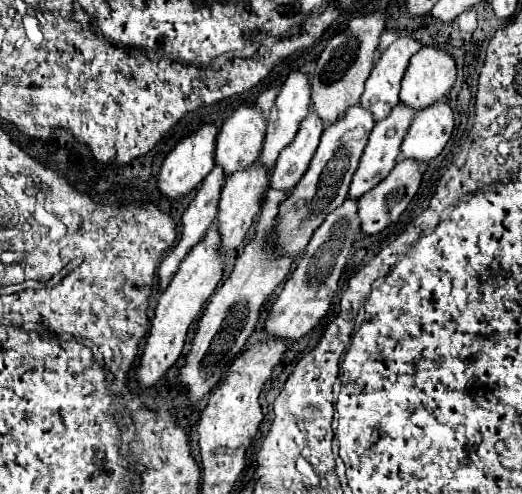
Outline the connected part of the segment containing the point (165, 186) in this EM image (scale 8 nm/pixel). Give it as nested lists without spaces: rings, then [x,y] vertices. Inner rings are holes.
[[[212,123],[202,125],[196,133],[192,133],[190,137],[186,137],[184,141],[180,141],[164,159],[160,175],[158,175],[158,191],[168,197],[168,199],[180,199],[184,195],[188,195],[190,191],[194,191],[202,179],[214,169],[214,145],[216,145],[216,133],[218,129]]]

